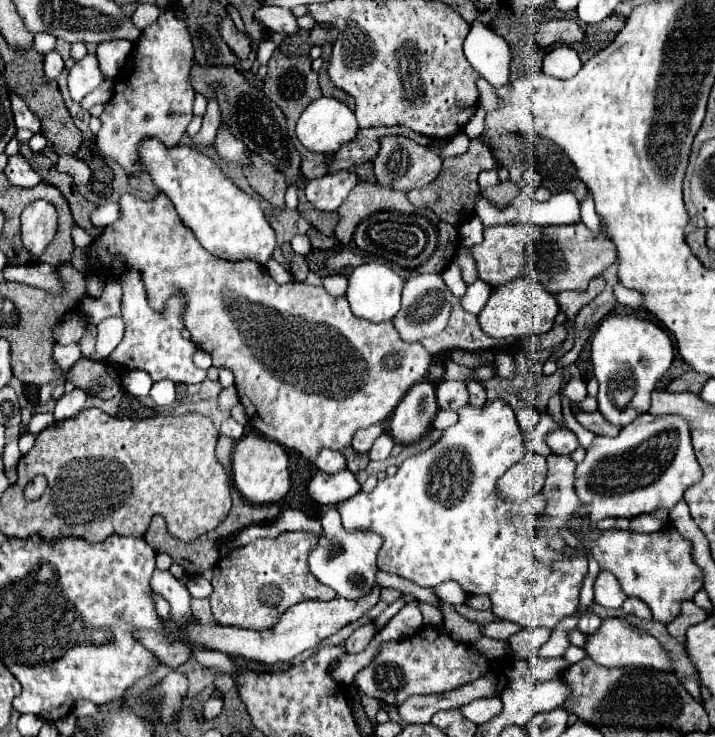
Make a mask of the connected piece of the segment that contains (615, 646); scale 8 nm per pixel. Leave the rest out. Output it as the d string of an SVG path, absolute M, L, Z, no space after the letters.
M625 618L605 620L603 626L599 628L599 632L589 636L589 640L585 644L585 650L597 664L607 666L607 668L647 666L647 668L655 668L655 670L663 670L663 672L673 672L675 670L675 662L673 662L671 654L661 646L661 642L657 642L657 638L653 638L651 634L631 626Z

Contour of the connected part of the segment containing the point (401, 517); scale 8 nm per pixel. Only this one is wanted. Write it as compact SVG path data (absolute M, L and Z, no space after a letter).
M497 398L481 408L467 404L463 410L457 410L457 414L459 422L443 430L443 436L427 450L409 456L395 476L379 480L369 494L359 492L355 498L339 502L337 508L343 518L343 528L371 530L383 538L377 562L385 572L407 578L423 588L435 588L437 584L455 580L469 594L487 594L493 604L493 614L501 620L511 620L525 628L555 628L561 618L577 610L581 582L587 574L587 560L573 558L551 566L537 562L527 550L529 540L525 538L525 530L541 528L541 524L537 524L539 514L529 516L529 520L512 518L514 504L495 498L497 478L525 454L525 432L519 428L513 408Z

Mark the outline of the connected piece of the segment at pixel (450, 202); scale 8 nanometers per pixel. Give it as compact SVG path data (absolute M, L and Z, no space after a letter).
M471 140L469 150L465 154L459 154L455 158L447 158L443 162L443 170L439 174L439 178L435 178L435 182L423 186L423 188L415 188L409 192L409 202L417 208L425 208L429 206L441 220L449 222L449 224L461 224L467 218L473 216L473 202L477 196L477 176L483 170L495 168L497 162L491 154L491 150L483 144L479 144L477 140Z

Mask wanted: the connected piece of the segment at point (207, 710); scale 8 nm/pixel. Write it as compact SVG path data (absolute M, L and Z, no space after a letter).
M211 697L203 705L203 718L215 718L223 708L221 698Z

